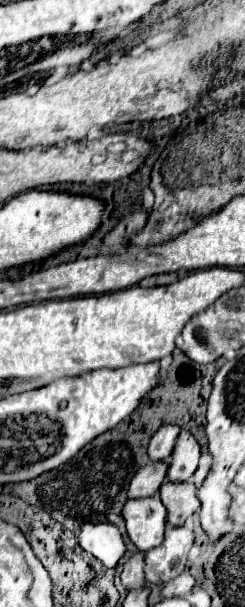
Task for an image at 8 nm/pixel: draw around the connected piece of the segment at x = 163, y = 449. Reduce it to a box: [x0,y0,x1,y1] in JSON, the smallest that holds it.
[148,424,180,462]

